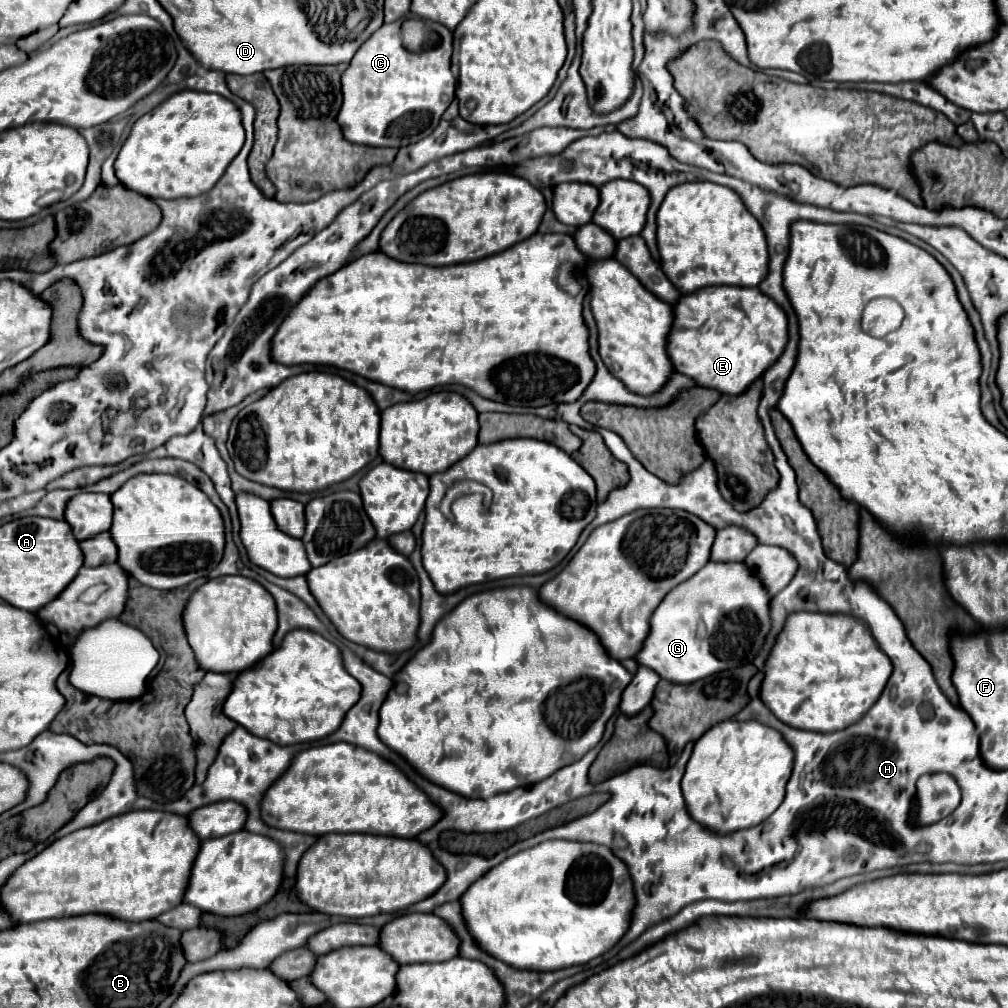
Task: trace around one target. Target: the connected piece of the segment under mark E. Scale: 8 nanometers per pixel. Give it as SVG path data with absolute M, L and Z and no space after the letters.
M706 286L698 288L690 294L682 294L676 304L672 304L672 330L668 336L668 358L674 364L674 370L692 378L698 386L714 388L722 394L742 394L754 378L782 354L782 346L786 346L786 314L784 310L766 294L760 294L758 288L738 288L738 286Z

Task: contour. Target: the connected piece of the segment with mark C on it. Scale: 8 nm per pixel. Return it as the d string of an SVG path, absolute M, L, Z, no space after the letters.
M400 20L392 24L382 24L354 54L348 70L342 74L342 106L336 116L336 122L346 136L346 140L354 144L366 146L408 146L414 144L434 132L442 114L454 100L456 78L450 72L450 56L452 56L452 32L438 22L426 22L426 42L424 50L410 52L402 44Z

